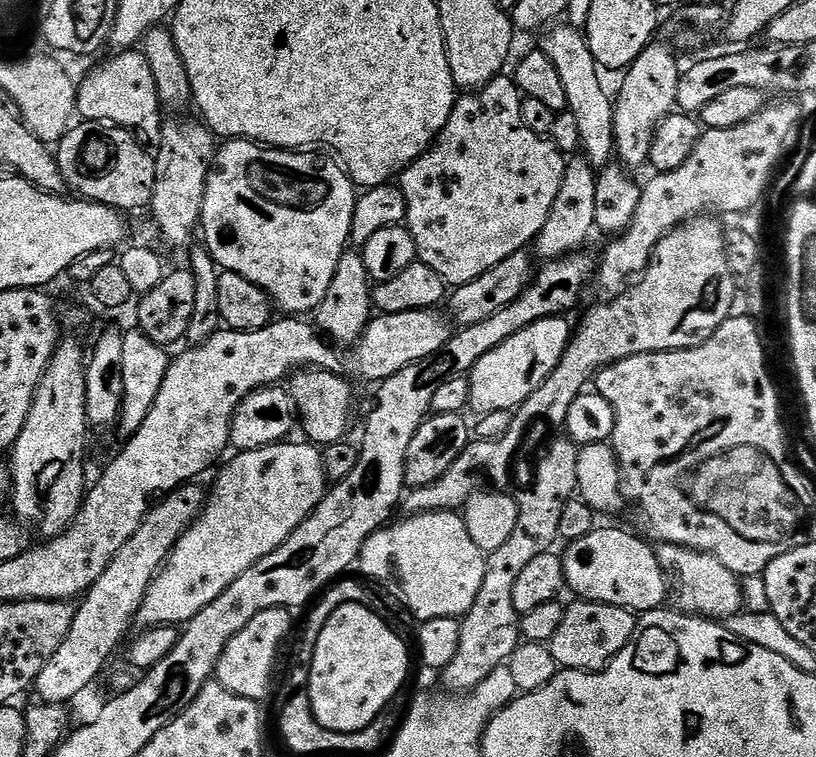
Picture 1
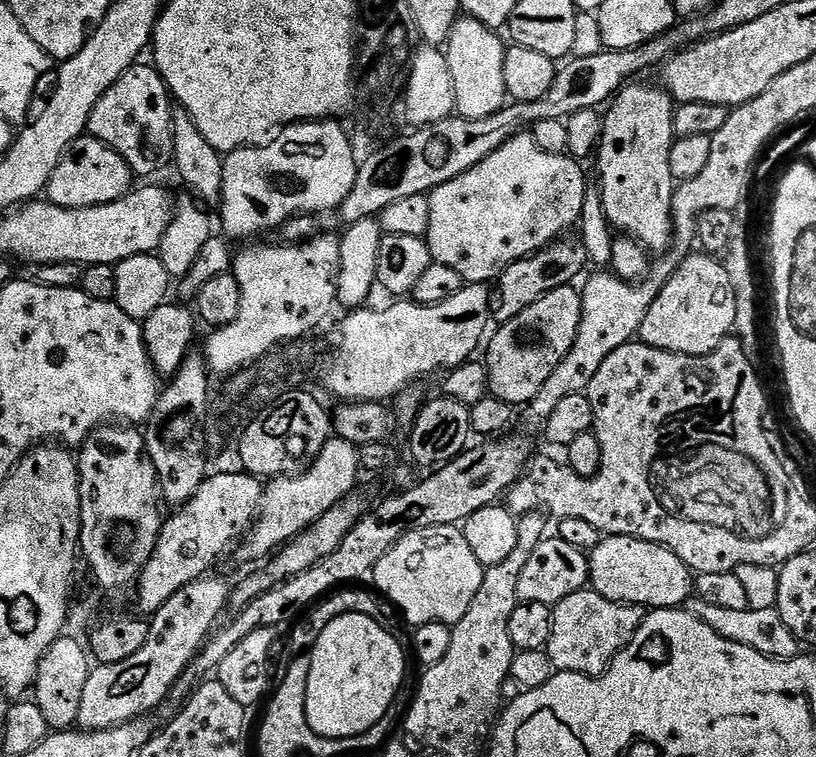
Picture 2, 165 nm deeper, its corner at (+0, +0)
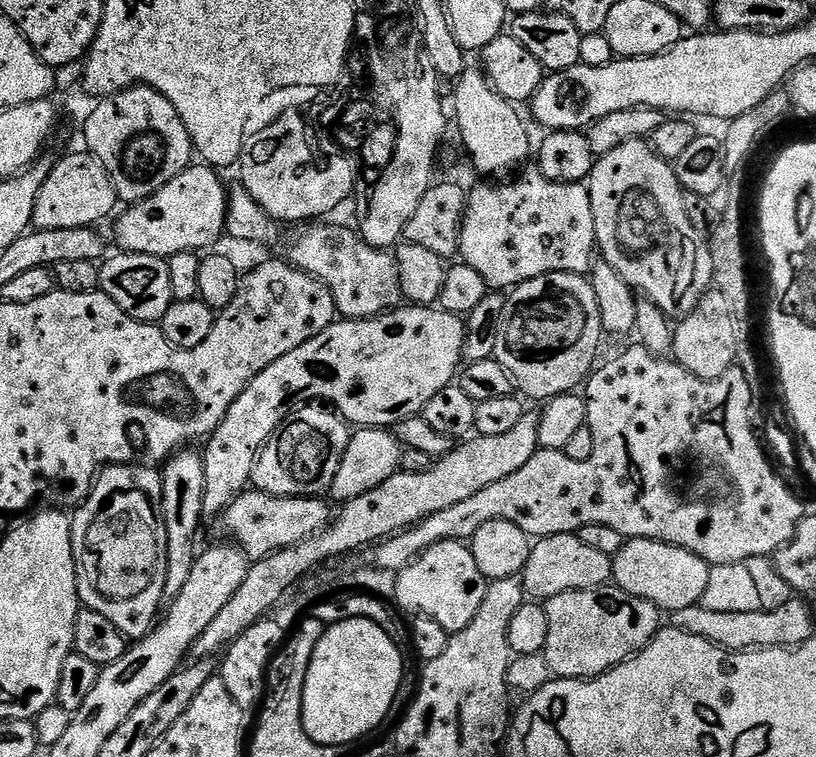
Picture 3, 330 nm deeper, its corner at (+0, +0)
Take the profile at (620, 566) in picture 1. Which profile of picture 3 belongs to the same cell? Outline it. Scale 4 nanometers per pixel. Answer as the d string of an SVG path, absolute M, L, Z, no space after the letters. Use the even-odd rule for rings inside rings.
M625 539L622 550L618 550L618 554L612 557L612 580L615 587L634 598L650 602L668 614L700 604L710 572L711 567L702 558L698 558L698 554L690 554L690 550L682 550L657 540Z

